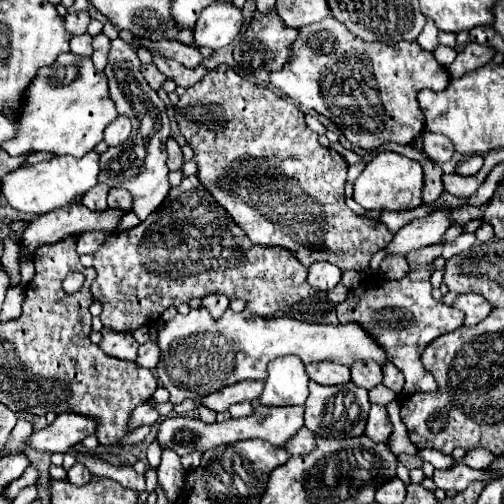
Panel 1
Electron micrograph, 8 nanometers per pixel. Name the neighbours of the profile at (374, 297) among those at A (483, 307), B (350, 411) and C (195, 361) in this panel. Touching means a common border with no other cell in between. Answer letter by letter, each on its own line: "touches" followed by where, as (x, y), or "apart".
A: touches (461, 311)
B: apart
C: touches (369, 334)

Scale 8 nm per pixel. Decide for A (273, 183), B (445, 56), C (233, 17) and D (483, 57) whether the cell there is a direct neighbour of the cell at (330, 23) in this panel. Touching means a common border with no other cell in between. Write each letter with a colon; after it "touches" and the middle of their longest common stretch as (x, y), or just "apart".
A: touches (295, 102)
B: touches (437, 60)
C: apart
D: touches (448, 72)

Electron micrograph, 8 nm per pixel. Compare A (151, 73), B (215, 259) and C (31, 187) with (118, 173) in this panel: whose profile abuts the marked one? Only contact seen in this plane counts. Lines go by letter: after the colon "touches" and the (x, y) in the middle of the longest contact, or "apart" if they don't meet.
A: touches (146, 79)
B: touches (157, 208)
C: touches (99, 169)

